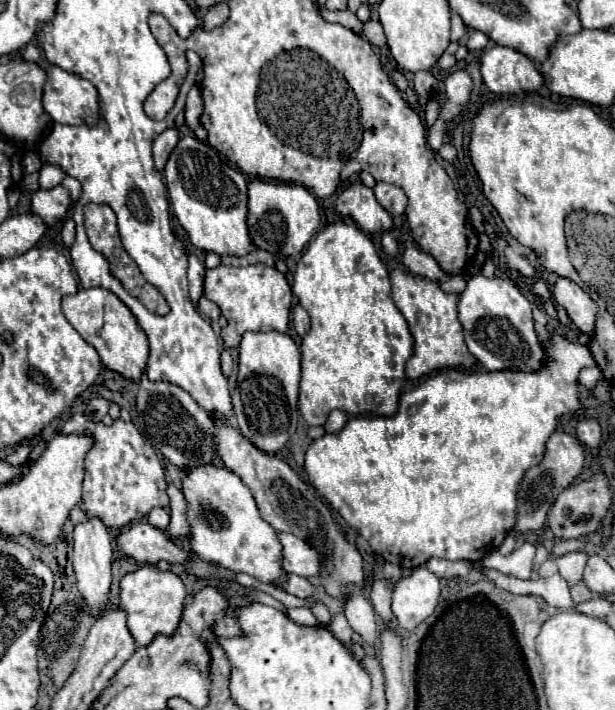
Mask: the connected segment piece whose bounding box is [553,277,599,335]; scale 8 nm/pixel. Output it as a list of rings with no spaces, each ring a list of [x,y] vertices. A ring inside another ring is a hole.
[[[561,277],[553,285],[553,299],[555,299],[557,305],[567,309],[571,321],[575,323],[575,327],[581,333],[587,333],[587,335],[595,333],[599,307],[597,307],[597,303],[591,299],[591,295],[587,291],[583,291],[577,283]]]

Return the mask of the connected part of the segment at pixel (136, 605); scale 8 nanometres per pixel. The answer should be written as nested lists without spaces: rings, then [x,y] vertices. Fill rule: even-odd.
[[[143,565],[141,569],[125,575],[121,579],[121,607],[127,611],[127,627],[139,645],[149,645],[157,633],[171,635],[183,615],[185,585],[181,577],[173,571],[159,571],[153,565]]]

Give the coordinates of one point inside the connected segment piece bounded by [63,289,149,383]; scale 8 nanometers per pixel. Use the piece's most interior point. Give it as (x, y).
(104, 321)

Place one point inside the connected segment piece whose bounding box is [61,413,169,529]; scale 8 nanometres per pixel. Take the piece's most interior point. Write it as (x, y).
(124, 479)

